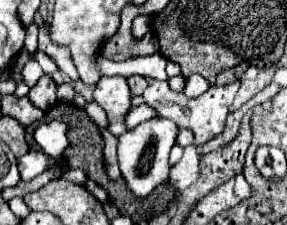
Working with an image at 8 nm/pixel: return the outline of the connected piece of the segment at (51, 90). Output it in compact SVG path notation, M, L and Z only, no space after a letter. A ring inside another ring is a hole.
M41 76L41 80L31 88L29 100L41 110L49 110L57 100L55 92L57 92L57 84L53 82L53 78L51 76Z

